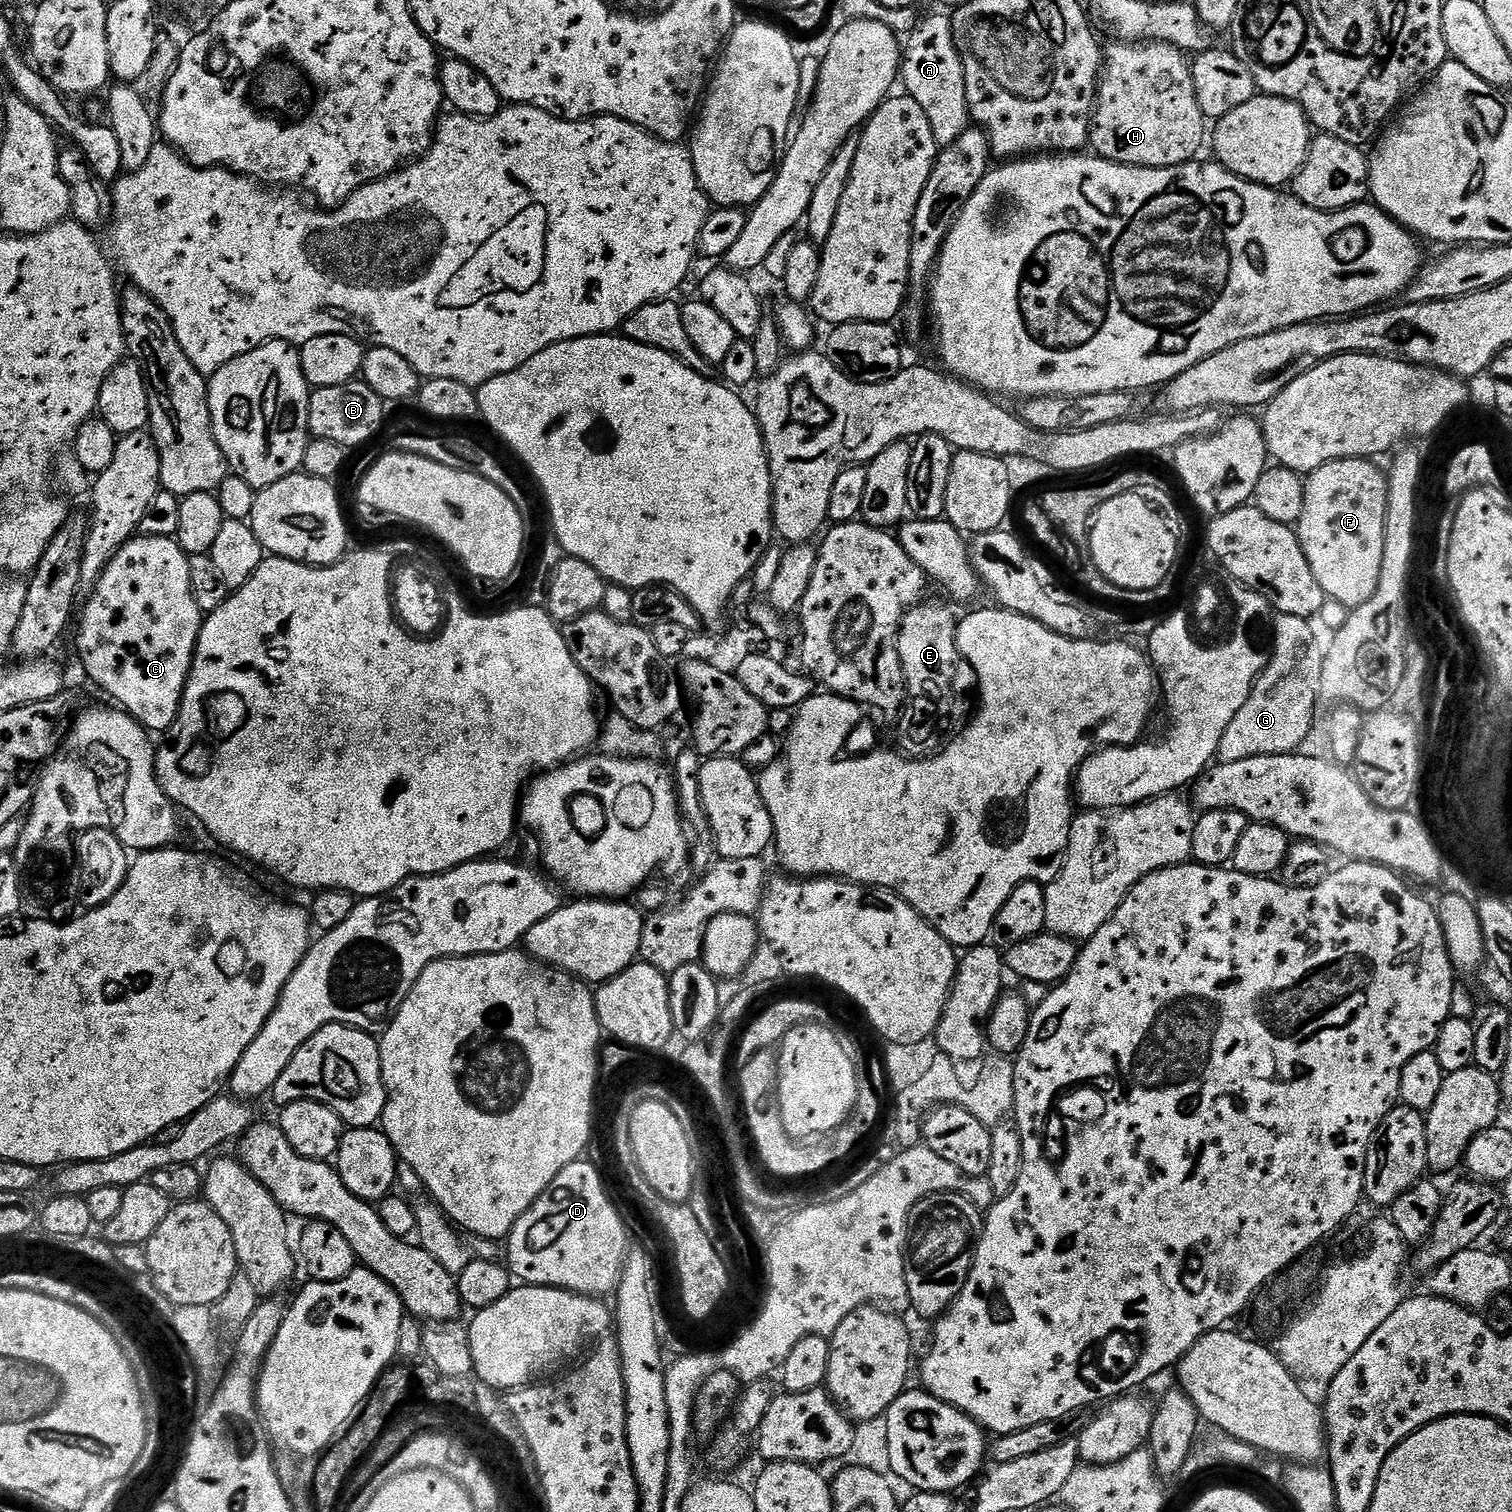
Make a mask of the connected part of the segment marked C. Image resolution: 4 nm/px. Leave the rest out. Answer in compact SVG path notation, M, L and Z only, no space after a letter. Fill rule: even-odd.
M137 535L122 546L122 550L118 550L118 554L114 554L114 558L110 562L110 566L106 566L106 570L102 574L102 578L98 578L96 587L87 593L88 601L84 604L84 610L79 611L78 623L76 628L76 652L80 655L80 664L84 667L84 672L105 692L108 696L113 696L115 703L119 705L123 711L129 716L135 718L143 728L147 728L149 733L159 734L167 733L168 729L176 720L176 715L180 713L180 703L184 697L184 687L188 681L188 675L192 669L192 659L196 653L196 643L198 642L198 634L202 623L202 614L198 610L198 602L194 602L194 594L190 586L190 562L188 561L188 553L183 552L176 543L175 539L167 536L145 536Z

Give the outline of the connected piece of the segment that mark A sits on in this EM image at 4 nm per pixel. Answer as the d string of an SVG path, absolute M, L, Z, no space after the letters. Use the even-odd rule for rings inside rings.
M937 13L922 21L905 39L900 80L905 93L925 111L936 145L941 148L965 133L971 116L966 100L965 66L953 38L952 20L945 13Z

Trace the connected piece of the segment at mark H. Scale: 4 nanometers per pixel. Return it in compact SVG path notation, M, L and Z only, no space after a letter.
M1150 40L1147 42L1112 42L1107 45L1104 58L1104 67L1100 77L1100 86L1096 90L1096 107L1092 109L1092 131L1090 133L1090 148L1097 156L1110 162L1118 162L1126 166L1138 166L1139 168L1165 168L1166 166L1178 166L1187 164L1189 160L1197 159L1201 154L1200 147L1205 147L1206 132L1204 136L1204 124L1206 118L1196 101L1194 94L1194 78L1189 57L1178 51L1173 44L1165 44L1162 40Z

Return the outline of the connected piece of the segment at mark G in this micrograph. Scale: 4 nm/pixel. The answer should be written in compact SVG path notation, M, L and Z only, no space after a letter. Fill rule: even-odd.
M1277 615L1274 620L1274 635L1270 640L1268 665L1263 674L1252 687L1250 698L1246 698L1246 706L1234 714L1234 722L1226 726L1226 734L1222 734L1222 742L1216 751L1219 763L1242 762L1242 758L1255 756L1283 756L1297 751L1296 748L1312 732L1315 722L1316 704L1320 700L1320 683L1322 682L1322 666L1324 665L1325 645L1320 645L1311 623L1302 618Z

